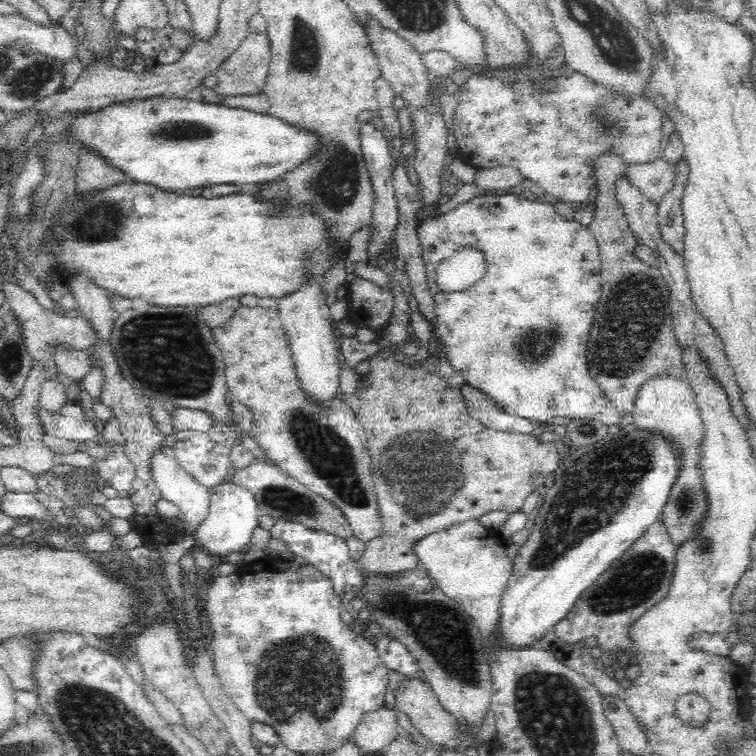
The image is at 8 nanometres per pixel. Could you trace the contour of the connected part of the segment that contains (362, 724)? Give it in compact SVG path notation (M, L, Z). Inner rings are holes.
M382 702L378 708L372 712L364 712L352 732L352 739L362 750L363 754L370 754L370 752L379 752L382 747L388 746L400 733L396 719L396 711L394 708L389 708L388 704Z

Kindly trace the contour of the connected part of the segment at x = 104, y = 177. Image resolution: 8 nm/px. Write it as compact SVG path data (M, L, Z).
M82 153L79 155L79 167L76 170L77 190L92 190L100 186L110 186L124 181L126 176L122 171L110 168L108 163L100 161L98 157Z

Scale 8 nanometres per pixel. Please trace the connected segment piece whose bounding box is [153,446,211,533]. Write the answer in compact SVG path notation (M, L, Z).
M165 446L157 455L154 458L155 483L163 498L178 506L182 512L182 530L192 533L209 513L211 488L182 468L171 448Z

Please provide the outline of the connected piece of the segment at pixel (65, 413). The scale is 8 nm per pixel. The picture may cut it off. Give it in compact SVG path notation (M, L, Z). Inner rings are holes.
M70 401L64 405L59 414L51 414L40 409L39 413L47 432L44 444L54 454L66 455L84 450L89 454L86 444L89 444L94 436L94 423L86 420L81 410L82 407L77 401ZM60 444L76 444L76 448L72 446L64 450ZM80 444L84 446L84 450L78 450Z

